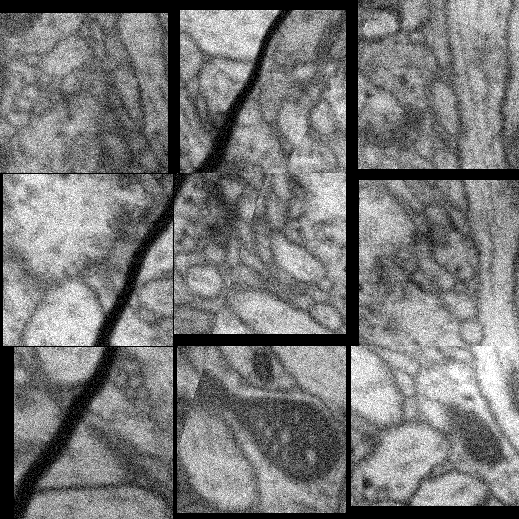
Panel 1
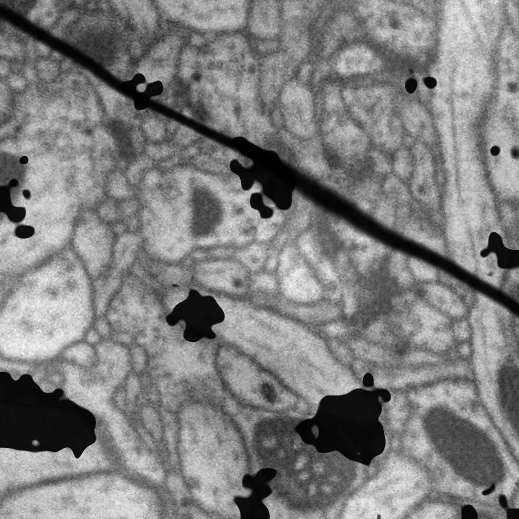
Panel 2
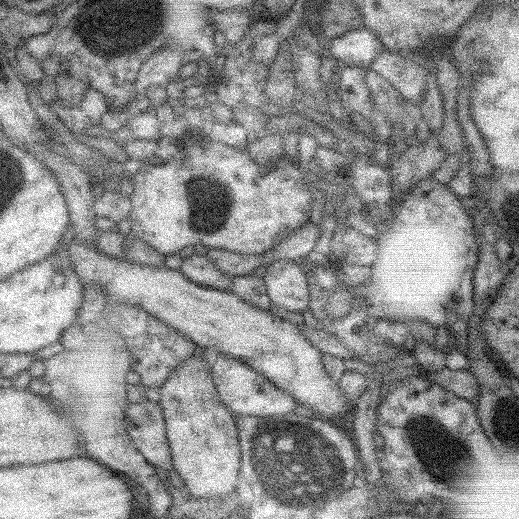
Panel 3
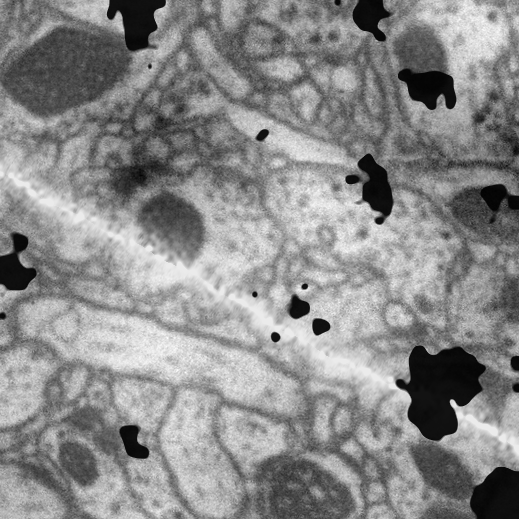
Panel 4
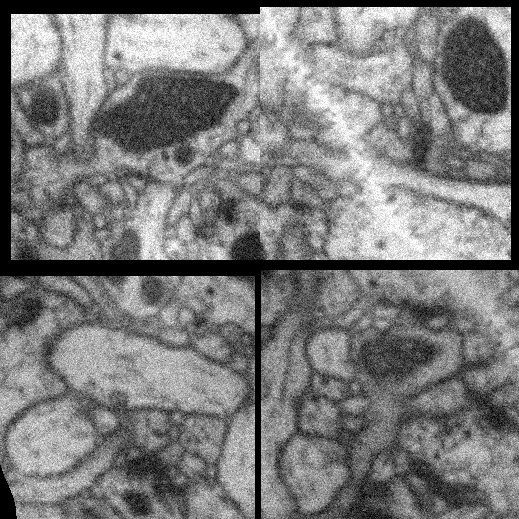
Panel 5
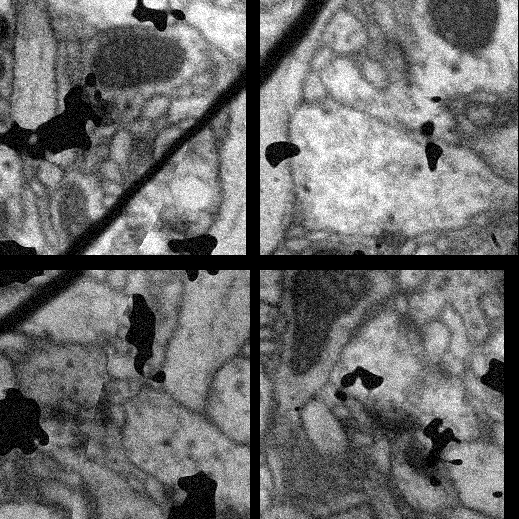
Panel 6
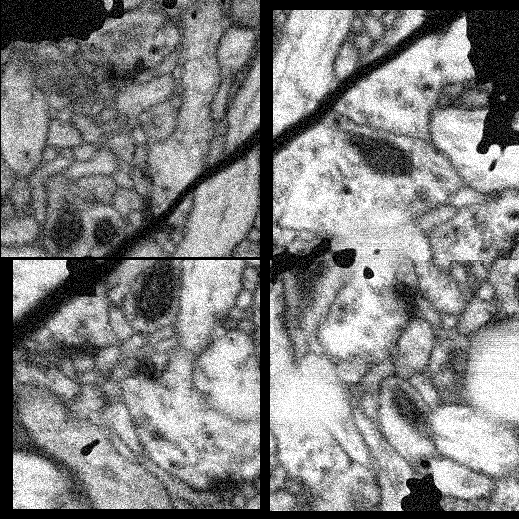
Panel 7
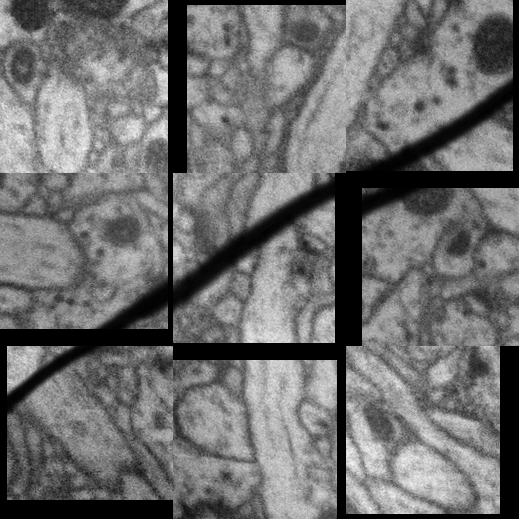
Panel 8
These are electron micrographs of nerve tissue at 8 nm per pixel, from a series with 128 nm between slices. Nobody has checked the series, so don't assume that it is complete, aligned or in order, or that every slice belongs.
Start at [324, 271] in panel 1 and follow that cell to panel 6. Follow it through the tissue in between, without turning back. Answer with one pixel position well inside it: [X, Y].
[269, 281]

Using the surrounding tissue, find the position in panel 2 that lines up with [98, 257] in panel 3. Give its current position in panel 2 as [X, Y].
[102, 265]

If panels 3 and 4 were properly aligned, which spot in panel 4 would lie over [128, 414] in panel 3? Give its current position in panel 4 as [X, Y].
[130, 469]

